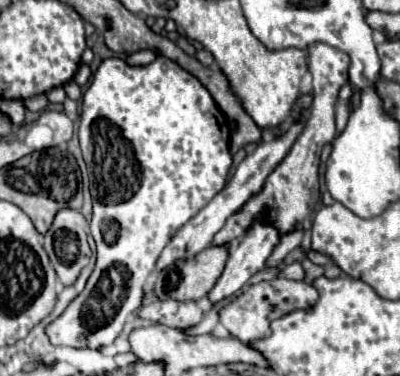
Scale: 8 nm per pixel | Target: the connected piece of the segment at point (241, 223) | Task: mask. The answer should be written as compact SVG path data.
M311 44L307 50L309 56L309 72L313 74L313 106L309 120L305 122L303 132L291 146L289 154L273 168L273 172L267 176L263 188L253 194L235 214L231 214L225 222L225 226L215 234L211 246L225 246L241 236L247 234L253 222L263 220L269 222L273 228L279 230L279 234L293 232L295 228L309 228L311 216L321 200L319 192L319 164L321 164L321 150L327 142L335 138L335 102L337 92L347 80L349 70L349 56L329 44Z

